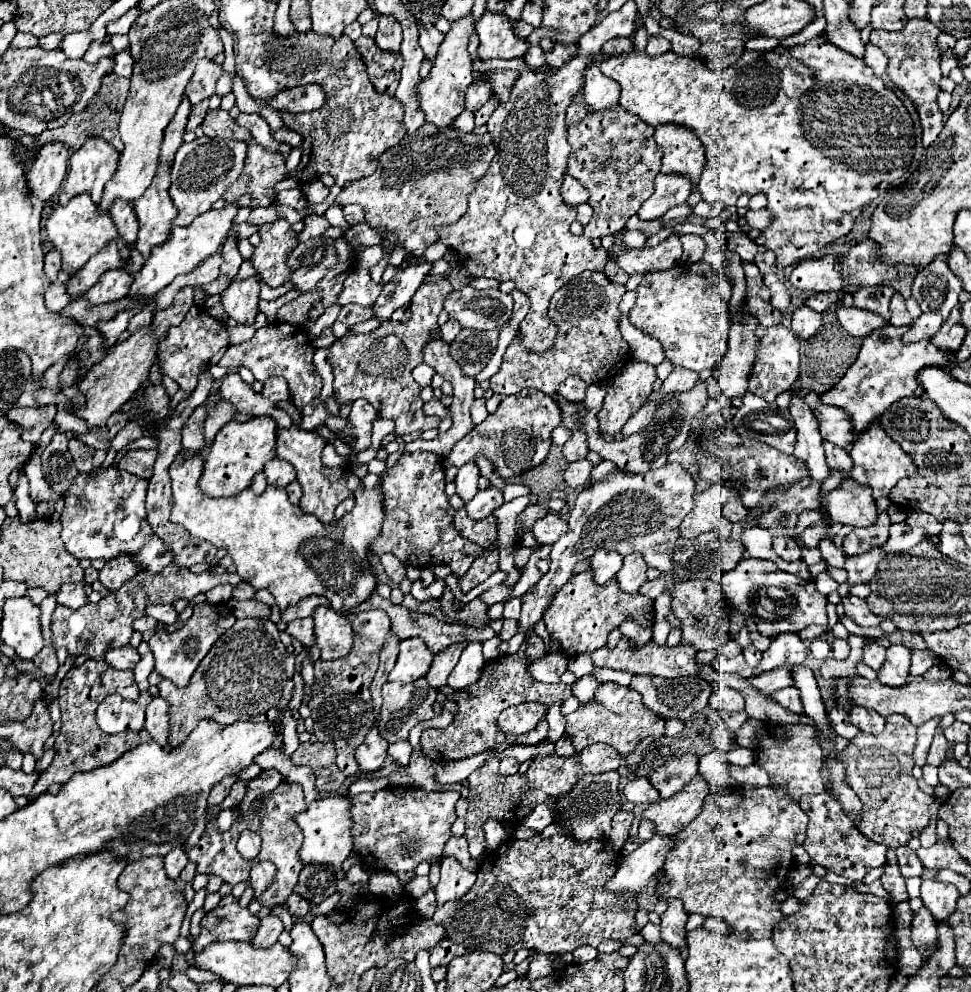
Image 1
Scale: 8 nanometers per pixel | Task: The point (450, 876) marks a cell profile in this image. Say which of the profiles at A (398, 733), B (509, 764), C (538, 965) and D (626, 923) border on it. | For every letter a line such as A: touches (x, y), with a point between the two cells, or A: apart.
A: apart
B: apart
C: apart
D: touches (464, 894)

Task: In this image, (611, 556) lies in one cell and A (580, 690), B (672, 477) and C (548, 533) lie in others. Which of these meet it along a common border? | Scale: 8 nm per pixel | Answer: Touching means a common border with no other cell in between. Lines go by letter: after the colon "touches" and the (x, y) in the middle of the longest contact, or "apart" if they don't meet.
A: apart
B: touches (608, 549)
C: apart

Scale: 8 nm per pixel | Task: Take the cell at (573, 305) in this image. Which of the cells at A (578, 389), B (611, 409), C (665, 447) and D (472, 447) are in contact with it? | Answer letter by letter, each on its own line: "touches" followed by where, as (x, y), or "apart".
A: touches (568, 377)
B: touches (620, 370)
C: touches (598, 383)
D: touches (528, 388)

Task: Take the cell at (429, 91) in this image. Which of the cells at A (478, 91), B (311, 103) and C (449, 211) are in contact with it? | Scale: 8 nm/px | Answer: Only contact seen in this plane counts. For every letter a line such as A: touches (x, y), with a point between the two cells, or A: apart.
A: touches (467, 89)
B: apart
C: touches (438, 125)

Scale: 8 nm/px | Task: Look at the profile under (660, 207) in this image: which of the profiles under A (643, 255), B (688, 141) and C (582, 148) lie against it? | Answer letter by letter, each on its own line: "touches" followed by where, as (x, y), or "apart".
A: apart
B: touches (682, 175)
C: touches (650, 194)

